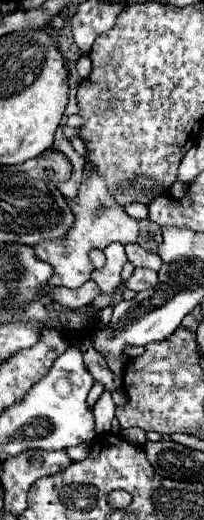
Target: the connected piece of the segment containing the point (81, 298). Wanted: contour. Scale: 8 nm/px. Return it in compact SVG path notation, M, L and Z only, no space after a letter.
M88 280L76 290L60 286L60 288L52 288L48 294L52 302L62 304L64 308L82 308L82 306L88 306L100 294L100 288L94 280Z

